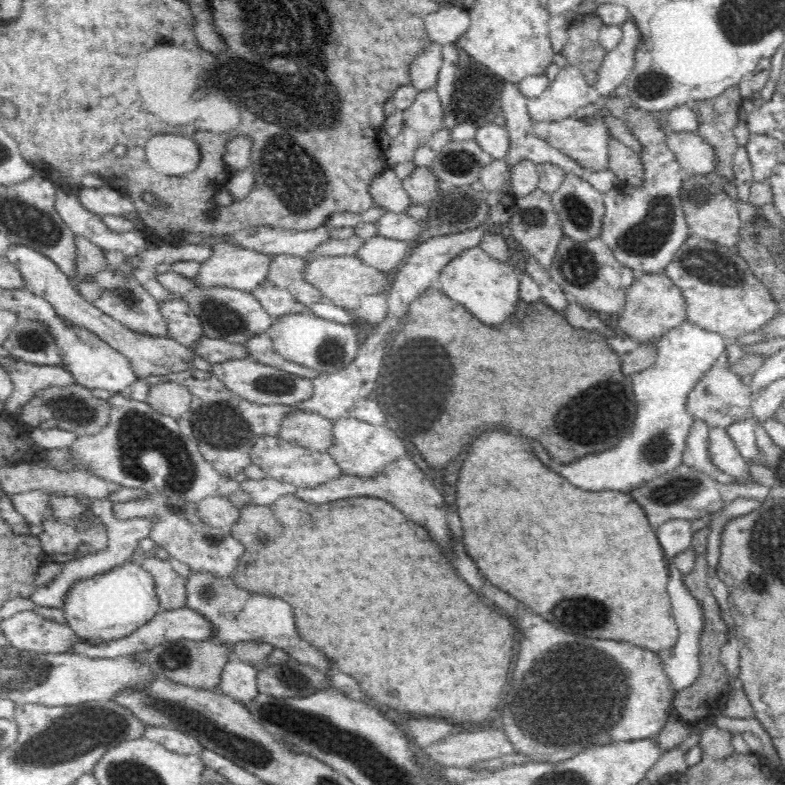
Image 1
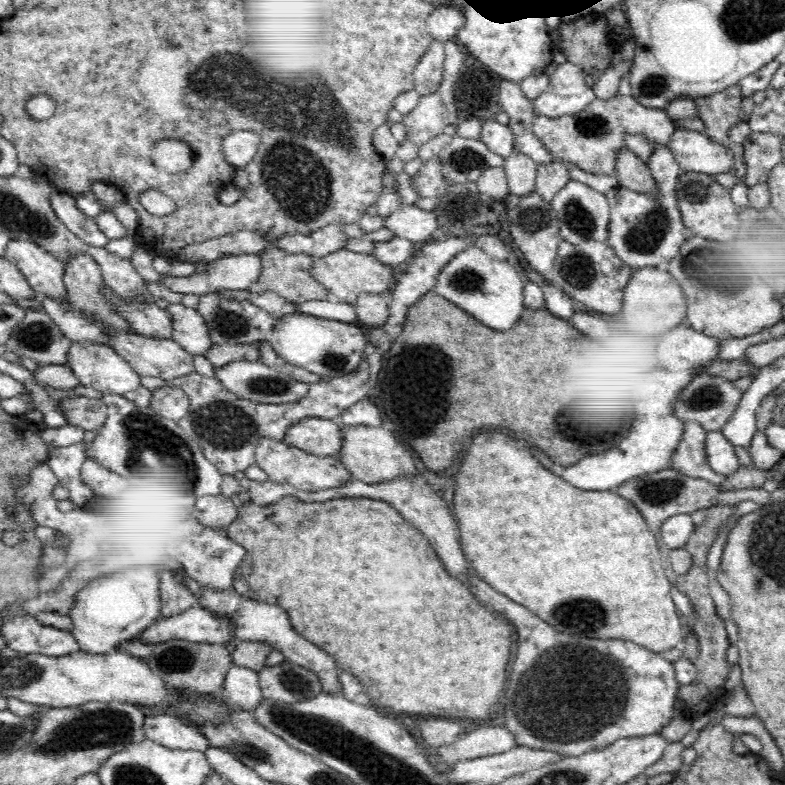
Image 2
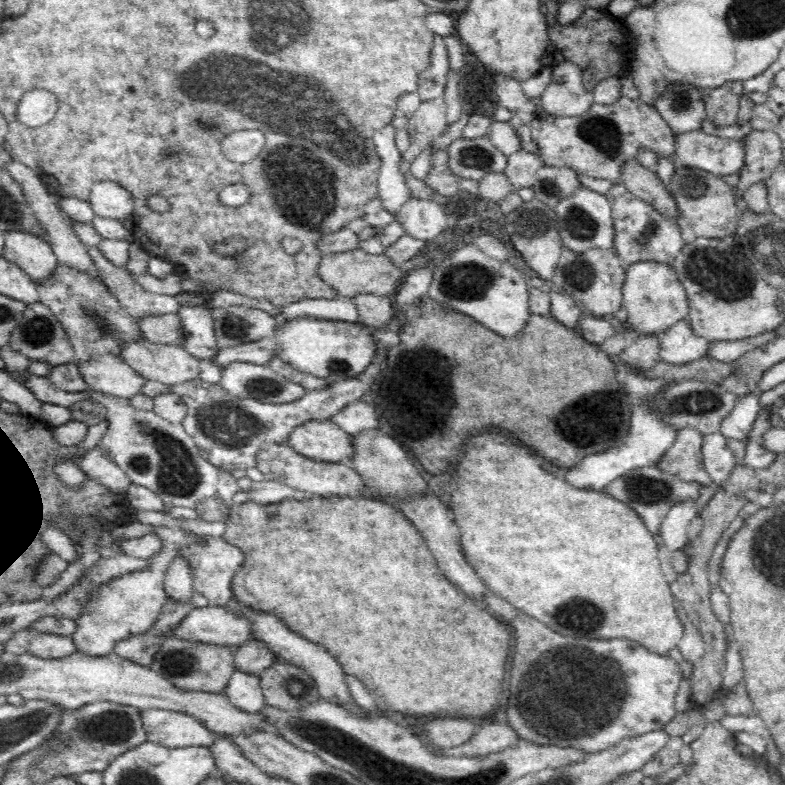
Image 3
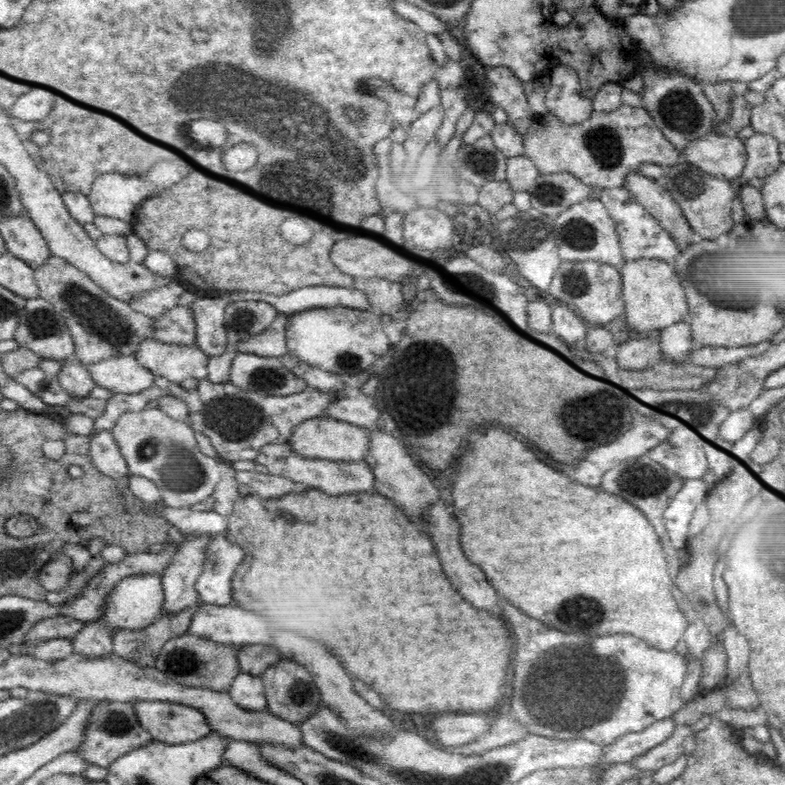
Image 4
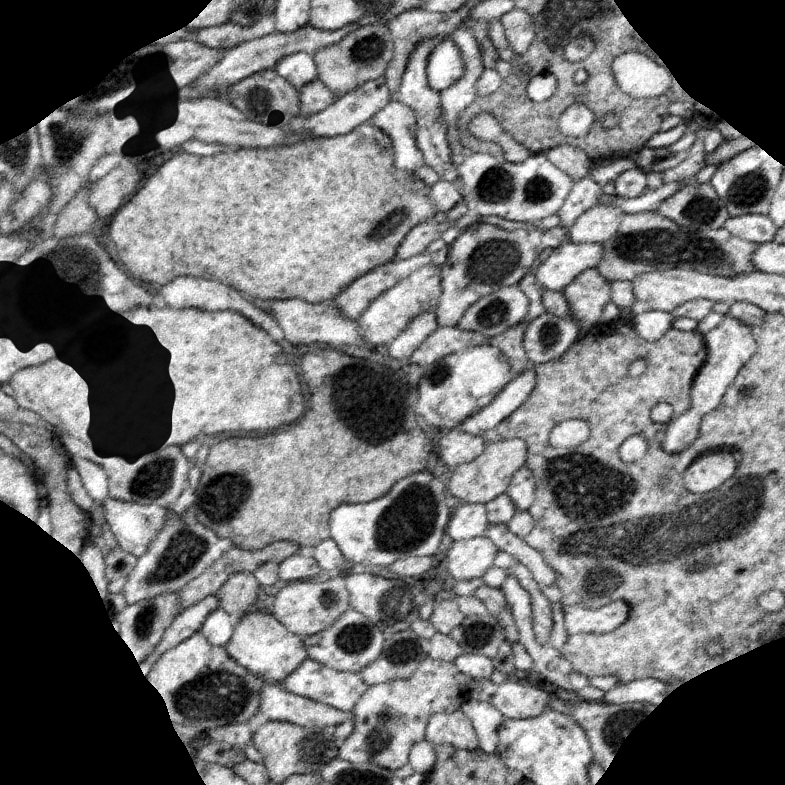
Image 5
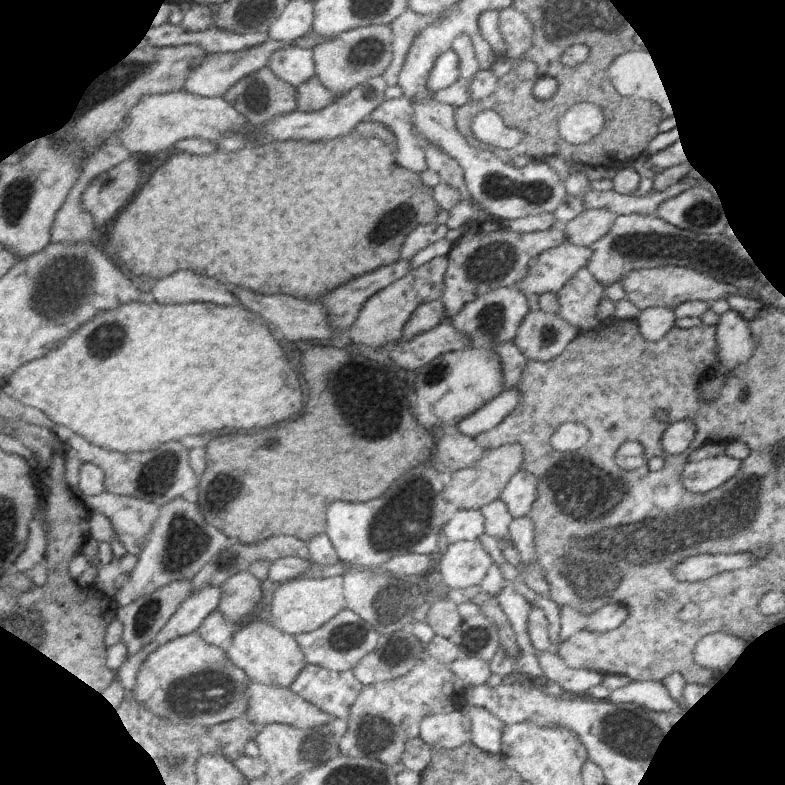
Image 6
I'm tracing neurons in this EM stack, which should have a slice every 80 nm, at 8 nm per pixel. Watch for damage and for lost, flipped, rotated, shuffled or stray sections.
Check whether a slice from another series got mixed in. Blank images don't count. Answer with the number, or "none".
none

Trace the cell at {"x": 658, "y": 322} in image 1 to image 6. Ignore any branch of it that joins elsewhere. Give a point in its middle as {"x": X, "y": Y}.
{"x": 260, "y": 651}

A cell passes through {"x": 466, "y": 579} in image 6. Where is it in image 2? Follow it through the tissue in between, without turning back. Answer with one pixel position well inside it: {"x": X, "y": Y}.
{"x": 410, "y": 222}

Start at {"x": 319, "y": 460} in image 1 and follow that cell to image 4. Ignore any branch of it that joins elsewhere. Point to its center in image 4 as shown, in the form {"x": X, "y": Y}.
{"x": 333, "y": 478}

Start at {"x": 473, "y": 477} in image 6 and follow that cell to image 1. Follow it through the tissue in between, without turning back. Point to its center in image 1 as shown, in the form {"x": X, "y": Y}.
{"x": 342, "y": 280}

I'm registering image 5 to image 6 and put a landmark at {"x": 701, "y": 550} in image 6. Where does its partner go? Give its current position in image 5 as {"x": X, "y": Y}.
{"x": 702, "y": 548}

